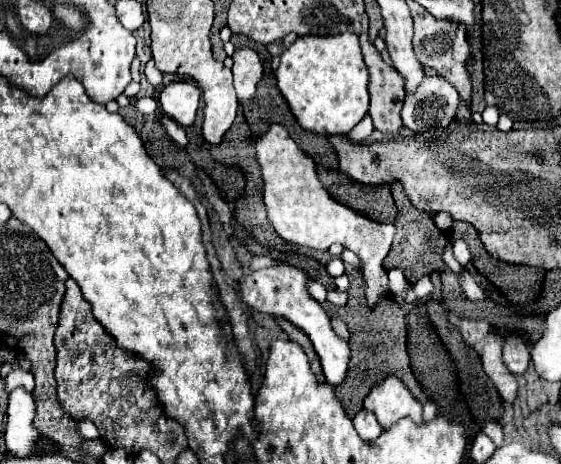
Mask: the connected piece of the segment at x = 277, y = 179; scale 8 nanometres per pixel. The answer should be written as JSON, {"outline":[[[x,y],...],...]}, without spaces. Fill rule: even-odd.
{"outline":[[[271,125],[261,139],[255,139],[255,149],[265,181],[265,207],[277,235],[287,243],[321,251],[327,251],[333,243],[341,243],[345,249],[351,249],[361,259],[365,299],[373,309],[379,299],[389,295],[389,277],[387,269],[383,267],[383,259],[389,253],[395,225],[375,223],[329,197],[321,187],[313,159],[295,145],[283,125]]]}

